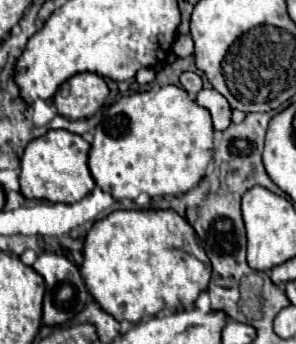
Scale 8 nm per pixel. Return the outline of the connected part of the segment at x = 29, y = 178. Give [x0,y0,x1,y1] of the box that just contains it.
[20,129,96,203]

